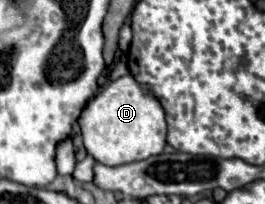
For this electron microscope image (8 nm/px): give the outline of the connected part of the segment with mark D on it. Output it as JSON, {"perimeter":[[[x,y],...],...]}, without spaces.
{"perimeter":[[[131,74],[101,88],[101,92],[97,92],[97,96],[81,112],[79,124],[87,154],[105,166],[147,160],[149,156],[161,154],[165,148],[165,112],[159,100]]]}

